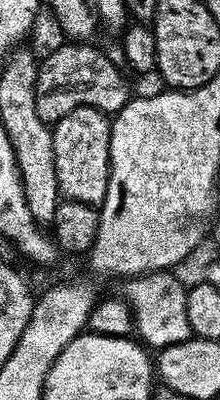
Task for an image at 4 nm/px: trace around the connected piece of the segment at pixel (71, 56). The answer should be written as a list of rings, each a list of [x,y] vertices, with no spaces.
[[[64,43],[50,51],[37,66],[37,98],[35,107],[45,121],[55,123],[75,107],[95,107],[99,112],[118,113],[131,99],[129,81],[123,69],[111,63],[107,55],[93,43]]]

